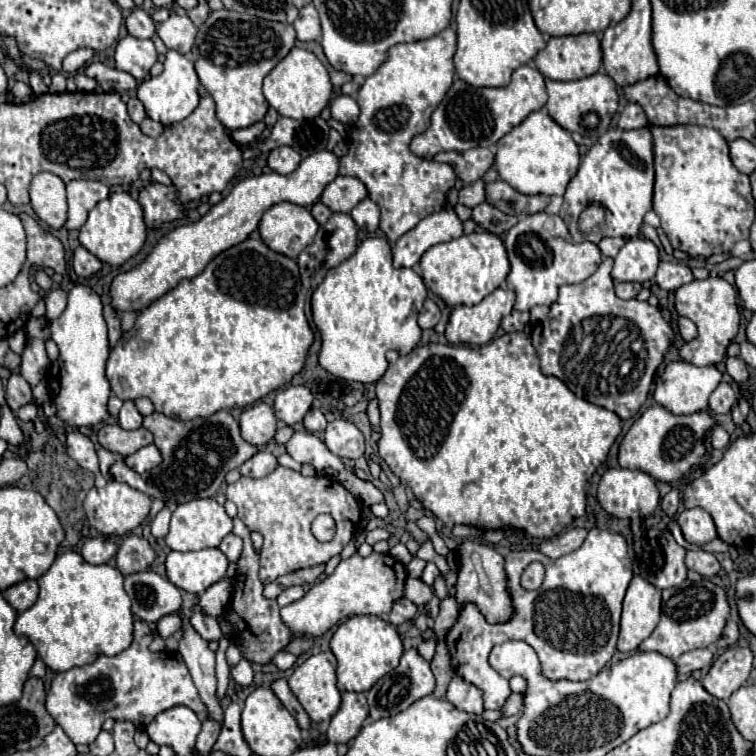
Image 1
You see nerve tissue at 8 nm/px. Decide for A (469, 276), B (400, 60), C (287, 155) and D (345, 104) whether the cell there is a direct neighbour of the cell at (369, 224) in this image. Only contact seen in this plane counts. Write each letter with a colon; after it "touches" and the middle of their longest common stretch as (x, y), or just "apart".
A: apart
B: touches (379, 210)
C: apart
D: apart

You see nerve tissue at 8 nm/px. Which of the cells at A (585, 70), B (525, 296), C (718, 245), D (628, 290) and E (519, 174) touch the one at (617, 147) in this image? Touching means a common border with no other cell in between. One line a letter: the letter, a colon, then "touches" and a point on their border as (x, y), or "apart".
A: apart
B: touches (568, 228)
C: touches (654, 166)
D: apart
E: touches (572, 177)

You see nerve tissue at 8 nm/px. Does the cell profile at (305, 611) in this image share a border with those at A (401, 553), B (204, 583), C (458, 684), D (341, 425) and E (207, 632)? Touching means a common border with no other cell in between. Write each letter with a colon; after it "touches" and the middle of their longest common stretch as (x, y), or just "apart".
A: touches (396, 559)
B: apart
C: apart
D: apart
E: apart

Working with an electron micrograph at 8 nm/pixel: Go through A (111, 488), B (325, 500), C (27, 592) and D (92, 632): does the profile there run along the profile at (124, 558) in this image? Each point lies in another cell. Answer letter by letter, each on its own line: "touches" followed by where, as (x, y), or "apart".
A: touches (127, 533)
B: apart
C: apart
D: touches (119, 570)

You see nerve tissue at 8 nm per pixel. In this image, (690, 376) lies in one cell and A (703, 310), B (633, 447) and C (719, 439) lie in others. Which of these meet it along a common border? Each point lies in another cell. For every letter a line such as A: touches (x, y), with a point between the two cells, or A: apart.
A: touches (697, 364)
B: touches (680, 414)
C: apart

